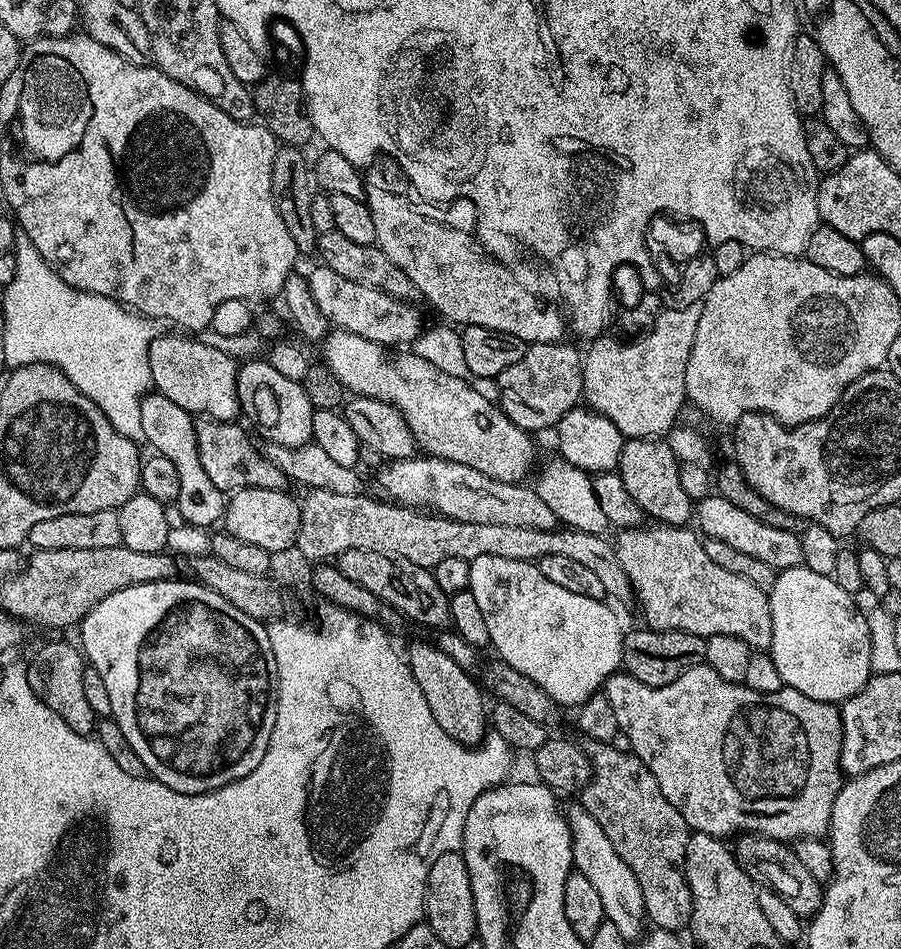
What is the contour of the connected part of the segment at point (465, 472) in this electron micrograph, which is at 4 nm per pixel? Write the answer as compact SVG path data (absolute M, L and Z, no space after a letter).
M417 454L410 460L394 460L383 466L385 468L380 472L380 488L385 493L381 493L389 501L397 504L415 506L420 510L432 509L439 515L458 522L490 522L502 526L526 526L547 532L553 531L557 527L558 521L550 510L550 506L546 506L546 502L542 502L542 498L537 494L535 487L528 485L527 488L527 483L507 484L506 482L498 482L470 466L462 466L462 462L439 460L438 457L427 454Z

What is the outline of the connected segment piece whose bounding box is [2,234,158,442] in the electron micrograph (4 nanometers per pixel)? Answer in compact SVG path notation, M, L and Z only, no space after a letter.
M20 234L16 238L16 261L18 274L14 282L4 289L4 328L6 338L6 362L9 369L19 368L22 364L52 364L74 382L76 389L90 402L94 402L106 414L106 418L126 438L137 442L144 440L142 434L142 408L145 407L144 395L152 388L150 374L150 346L157 338L157 321L141 316L139 312L124 307L116 300L98 294L71 288L52 265L47 264L38 254L34 242Z

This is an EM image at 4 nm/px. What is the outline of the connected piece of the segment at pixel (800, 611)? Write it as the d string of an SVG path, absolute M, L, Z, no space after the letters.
M797 566L776 573L776 581L768 592L772 619L770 655L785 686L806 694L806 698L839 705L856 696L873 675L870 666L870 626L867 615L856 609L853 593L842 590L831 576L814 574L814 570Z

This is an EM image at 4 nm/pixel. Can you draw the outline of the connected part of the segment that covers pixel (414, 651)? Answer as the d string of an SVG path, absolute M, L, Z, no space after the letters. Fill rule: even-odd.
M435 643L412 644L406 651L406 659L414 674L414 682L422 689L426 698L426 706L430 706L430 714L434 714L434 722L450 734L458 743L465 746L476 746L486 735L486 704L481 685L471 680L469 669L458 666L450 654L442 654ZM481 692L481 693L480 693Z

